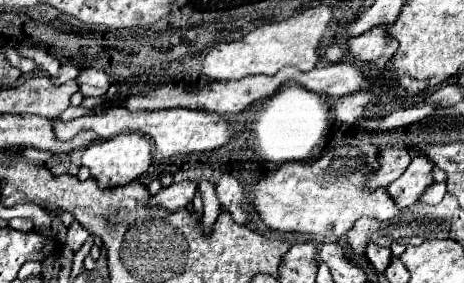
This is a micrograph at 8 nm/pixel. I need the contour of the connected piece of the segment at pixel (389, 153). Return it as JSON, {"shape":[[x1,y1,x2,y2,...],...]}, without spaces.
{"shape":[[385,147,379,155,381,155,381,169,375,175,371,175,367,183,369,189,375,189,377,185,391,185,397,177,405,173,411,161,407,149,399,149,399,147]]}

